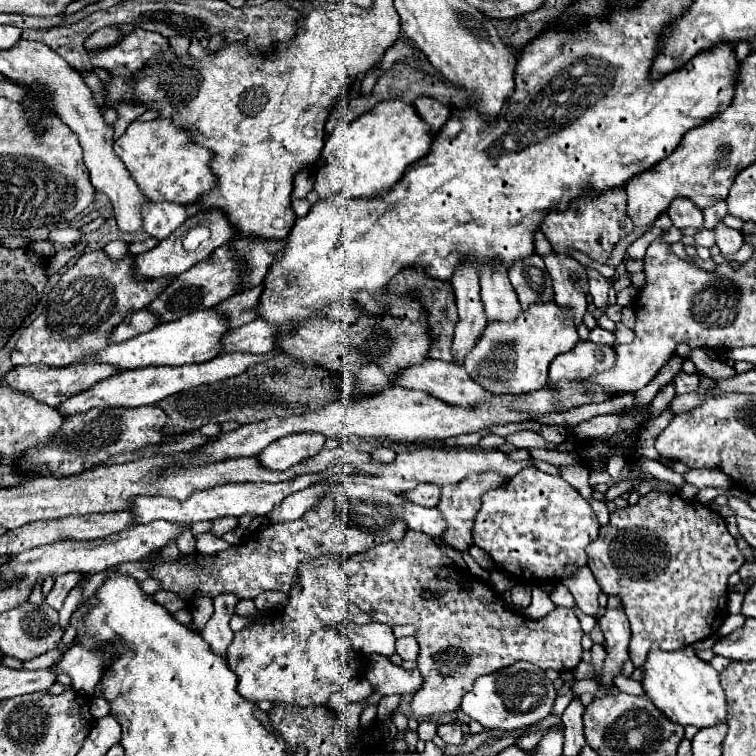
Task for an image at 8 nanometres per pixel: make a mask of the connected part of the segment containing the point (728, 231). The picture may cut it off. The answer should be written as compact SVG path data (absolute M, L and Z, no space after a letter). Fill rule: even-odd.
M718 223L714 227L714 235L716 235L716 245L720 247L722 255L736 253L742 247L742 233L732 227L726 227L724 223Z

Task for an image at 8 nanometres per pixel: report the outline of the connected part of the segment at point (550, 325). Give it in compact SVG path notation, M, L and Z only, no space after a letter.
M554 299L534 303L510 323L488 321L476 347L466 355L468 375L490 393L532 393L548 383L548 365L580 341L574 319Z

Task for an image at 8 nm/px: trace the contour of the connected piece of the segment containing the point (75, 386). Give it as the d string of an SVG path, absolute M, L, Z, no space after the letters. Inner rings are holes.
M72 363L68 367L50 367L50 365L24 365L24 367L14 367L2 381L12 385L14 389L32 395L34 399L58 407L58 403L70 399L72 395L78 395L80 391L88 391L96 383L120 373L118 367L110 367L110 363Z

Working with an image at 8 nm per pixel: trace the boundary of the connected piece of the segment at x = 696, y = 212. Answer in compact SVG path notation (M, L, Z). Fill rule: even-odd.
M686 197L684 199L674 199L670 203L670 207L666 209L666 213L670 215L674 227L678 227L678 229L686 229L686 227L698 229L698 227L702 227L702 221L704 221L702 209Z

